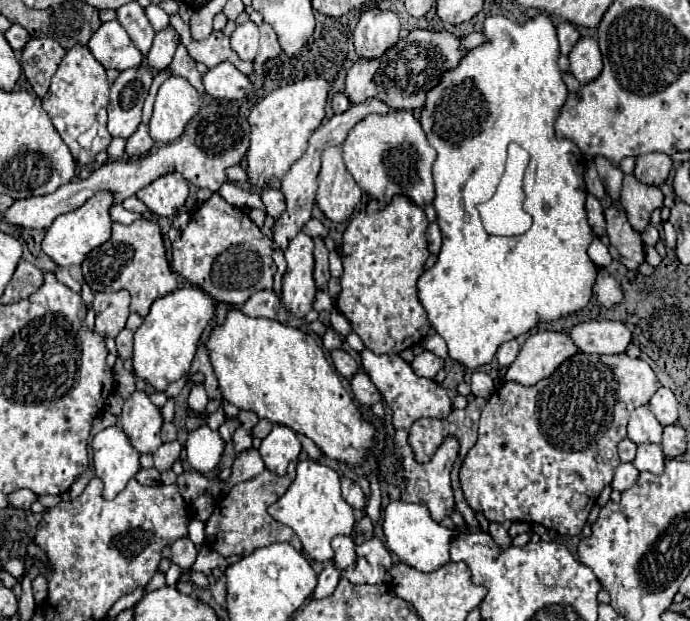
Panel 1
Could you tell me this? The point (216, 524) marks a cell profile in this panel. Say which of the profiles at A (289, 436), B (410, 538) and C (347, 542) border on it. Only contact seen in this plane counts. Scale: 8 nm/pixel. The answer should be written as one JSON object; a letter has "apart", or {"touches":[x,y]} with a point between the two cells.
{"A":{"touches":[285,471]},"B":"apart","C":"apart"}

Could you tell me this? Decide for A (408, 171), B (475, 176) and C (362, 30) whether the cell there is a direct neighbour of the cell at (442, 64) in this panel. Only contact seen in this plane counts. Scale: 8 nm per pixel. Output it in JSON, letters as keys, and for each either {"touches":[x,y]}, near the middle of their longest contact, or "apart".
{"A":{"touches":[402,109]},"B":{"touches":[443,76]},"C":{"touches":[383,53]}}

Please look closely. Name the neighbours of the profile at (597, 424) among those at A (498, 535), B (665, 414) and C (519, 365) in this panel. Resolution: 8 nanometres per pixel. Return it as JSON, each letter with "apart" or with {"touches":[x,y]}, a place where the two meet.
{"A":{"touches":[497,522]},"B":{"touches":[652,395]},"C":{"touches":[545,377]}}

